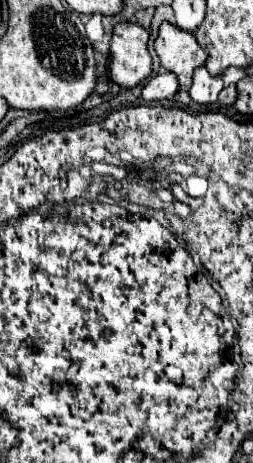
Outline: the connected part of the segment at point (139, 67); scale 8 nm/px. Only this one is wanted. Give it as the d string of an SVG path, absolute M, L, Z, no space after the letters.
M123 22L115 26L109 54L109 78L121 88L131 90L151 74L147 42L149 32L139 24Z

